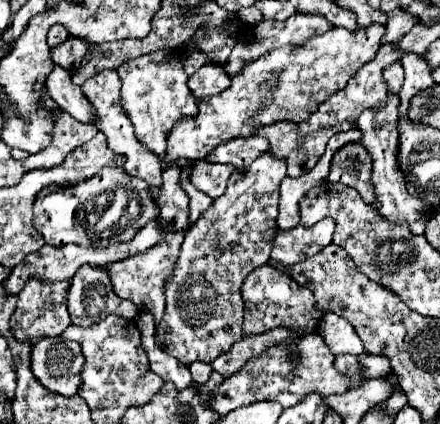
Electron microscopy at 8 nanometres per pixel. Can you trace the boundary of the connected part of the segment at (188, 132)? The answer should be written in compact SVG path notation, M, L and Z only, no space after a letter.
M368 25L356 31L334 27L318 37L310 37L302 47L286 45L272 49L266 57L258 57L258 61L250 61L242 73L232 77L230 89L214 97L204 97L198 103L198 117L182 117L174 123L168 137L166 161L204 159L214 147L234 137L250 137L254 129L262 125L274 125L284 119L294 123L306 121L322 101L342 89L342 85L374 57L384 35L384 25Z

